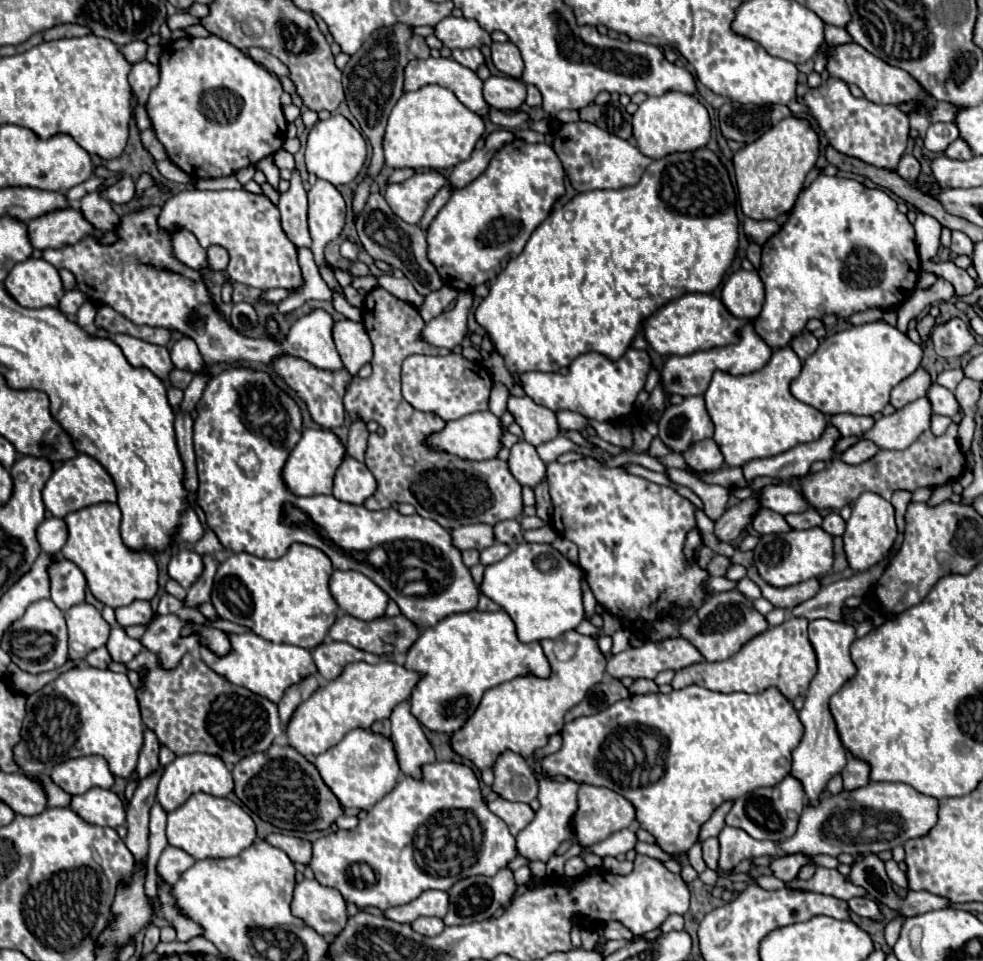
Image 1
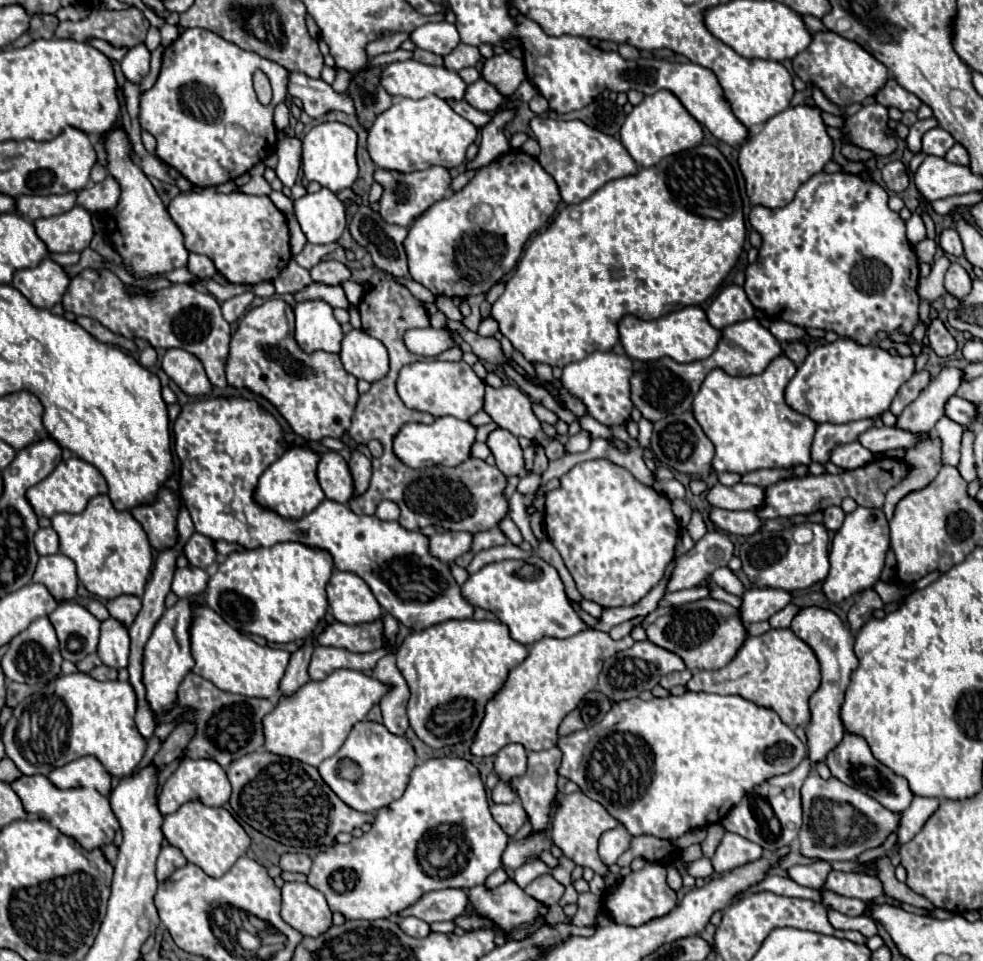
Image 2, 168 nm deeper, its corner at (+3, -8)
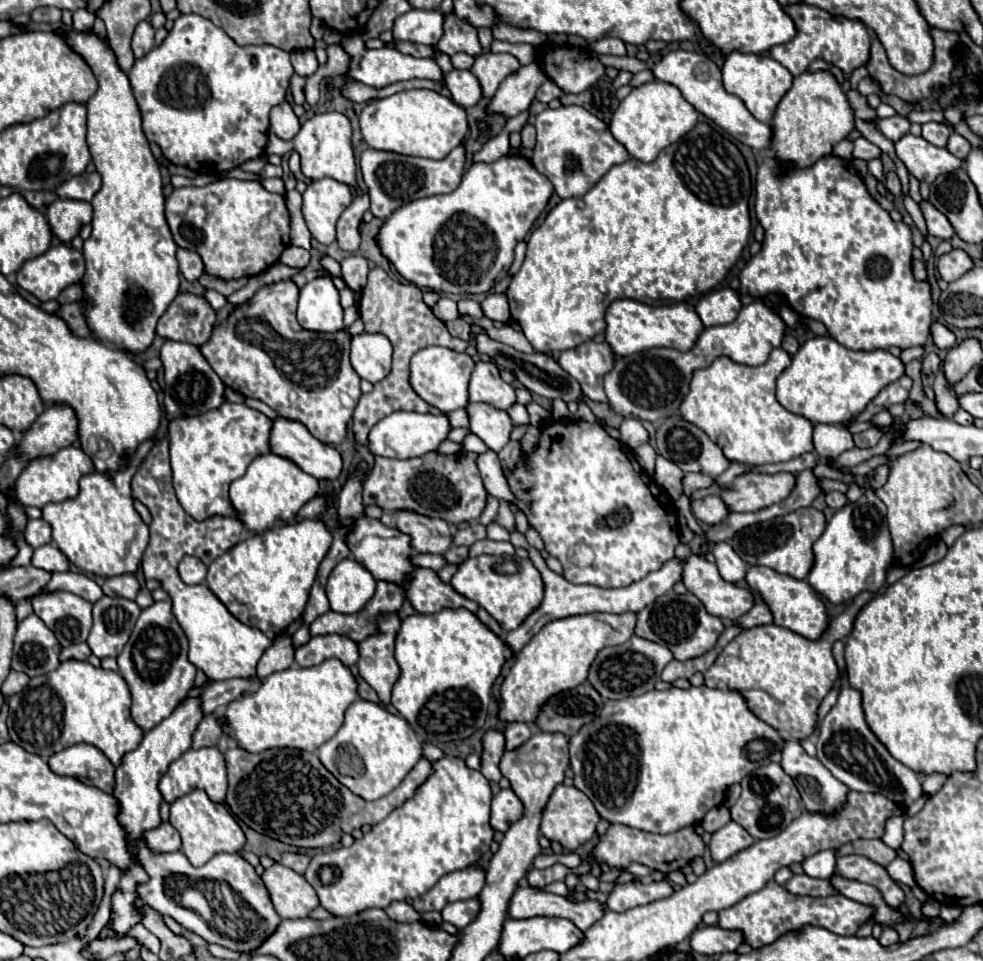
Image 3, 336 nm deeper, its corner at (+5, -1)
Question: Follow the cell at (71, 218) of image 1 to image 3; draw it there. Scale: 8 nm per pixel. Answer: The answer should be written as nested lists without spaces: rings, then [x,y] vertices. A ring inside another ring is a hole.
[[[57,199],[47,207],[47,221],[51,227],[51,233],[61,243],[71,243],[73,237],[79,235],[81,227],[91,223],[93,209],[87,201],[75,201],[75,199]]]

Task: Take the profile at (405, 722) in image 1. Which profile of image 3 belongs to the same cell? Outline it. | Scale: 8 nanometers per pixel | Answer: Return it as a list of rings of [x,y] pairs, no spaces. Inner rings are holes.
[[[397,613],[381,615],[377,619],[377,635],[359,643],[359,675],[377,691],[381,703],[387,707],[391,701],[393,685],[399,679],[399,665],[393,657],[393,643],[401,625]]]

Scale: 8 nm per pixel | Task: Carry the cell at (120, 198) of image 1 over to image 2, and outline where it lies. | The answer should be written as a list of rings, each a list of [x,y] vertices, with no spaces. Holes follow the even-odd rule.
[[[107,176],[103,182],[79,190],[77,192],[77,204],[83,206],[85,210],[97,214],[103,210],[111,210],[117,204],[119,194],[121,194],[121,190],[119,190],[117,182],[111,176]]]

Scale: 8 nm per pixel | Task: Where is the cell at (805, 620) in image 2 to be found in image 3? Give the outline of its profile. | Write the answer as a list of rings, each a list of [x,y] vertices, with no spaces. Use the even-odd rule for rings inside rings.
[[[751,567],[747,571],[747,583],[751,587],[751,591],[761,593],[763,601],[771,607],[773,611],[773,623],[779,627],[787,627],[807,639],[821,639],[823,633],[829,627],[829,615],[825,609],[825,603],[821,601],[821,597],[813,591],[813,587],[807,581],[799,581],[793,579],[789,575],[781,575],[775,573],[773,569],[767,567]]]

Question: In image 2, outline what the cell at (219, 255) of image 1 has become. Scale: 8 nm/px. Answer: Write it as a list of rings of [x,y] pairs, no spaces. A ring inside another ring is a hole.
[[[189,254],[187,270],[197,278],[213,278],[217,274],[213,262],[207,256],[201,256],[201,254]]]

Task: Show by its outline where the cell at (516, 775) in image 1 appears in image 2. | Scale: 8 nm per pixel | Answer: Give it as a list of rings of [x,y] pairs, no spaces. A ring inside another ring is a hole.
[[[507,744],[497,752],[495,772],[503,782],[509,782],[513,776],[525,774],[527,752],[521,744]]]

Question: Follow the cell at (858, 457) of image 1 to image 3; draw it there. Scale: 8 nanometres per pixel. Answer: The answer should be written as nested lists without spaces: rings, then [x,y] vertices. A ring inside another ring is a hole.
[[[815,425],[815,451],[819,457],[839,457],[841,453],[849,451],[855,447],[853,443],[853,433],[849,429],[837,427],[837,425]]]

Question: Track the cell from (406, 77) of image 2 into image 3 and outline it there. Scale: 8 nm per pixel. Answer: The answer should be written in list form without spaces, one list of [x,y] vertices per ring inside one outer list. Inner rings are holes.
[[[359,33],[343,35],[341,45],[351,55],[351,67],[349,67],[349,73],[345,77],[349,77],[353,81],[359,81],[359,83],[365,83],[371,87],[387,87],[391,83],[399,83],[399,81],[407,81],[407,79],[443,81],[443,71],[439,69],[439,65],[433,59],[417,59],[417,57],[403,55],[403,53],[399,53],[395,49],[387,49],[387,47],[367,51]]]

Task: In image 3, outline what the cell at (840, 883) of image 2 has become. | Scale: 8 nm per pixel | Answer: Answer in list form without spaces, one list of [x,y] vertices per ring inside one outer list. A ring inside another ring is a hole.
[[[861,855],[837,857],[835,873],[843,875],[843,879],[855,879],[877,887],[891,907],[899,907],[903,903],[905,895],[899,889],[899,885],[887,875],[887,871],[881,865],[869,861],[867,857],[861,857]]]

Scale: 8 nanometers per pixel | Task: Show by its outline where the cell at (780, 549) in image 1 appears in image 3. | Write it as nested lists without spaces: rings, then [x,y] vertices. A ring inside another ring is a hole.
[[[807,507],[807,509],[797,509],[789,515],[783,515],[765,523],[745,527],[729,543],[749,567],[763,565],[763,567],[769,567],[773,571],[779,571],[783,575],[791,575],[803,581],[809,575],[811,567],[815,565],[813,543],[815,539],[819,539],[819,535],[823,535],[823,531],[825,531],[825,515],[813,507]]]

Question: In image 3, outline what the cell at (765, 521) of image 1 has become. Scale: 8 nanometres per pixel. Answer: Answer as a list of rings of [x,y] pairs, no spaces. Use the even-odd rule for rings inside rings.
[[[707,495],[699,501],[693,501],[691,509],[695,517],[705,525],[719,525],[731,513],[723,499],[719,499],[719,495]]]

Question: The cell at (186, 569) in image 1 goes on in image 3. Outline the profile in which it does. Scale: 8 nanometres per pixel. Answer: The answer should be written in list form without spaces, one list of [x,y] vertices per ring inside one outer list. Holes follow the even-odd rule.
[[[183,557],[183,561],[179,563],[177,567],[179,571],[179,577],[187,583],[187,585],[197,585],[197,583],[203,583],[205,581],[205,575],[207,575],[207,567],[197,559],[197,557]]]

